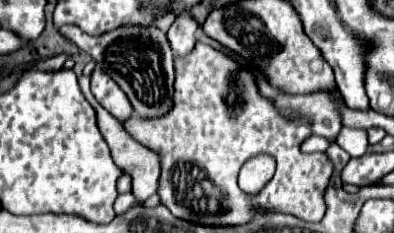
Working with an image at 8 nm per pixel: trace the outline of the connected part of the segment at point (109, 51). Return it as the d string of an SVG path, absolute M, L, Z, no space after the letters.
M62 26L60 34L90 54L126 92L138 118L162 118L174 108L174 60L168 38L154 26L120 26L108 34L88 36L78 26Z

